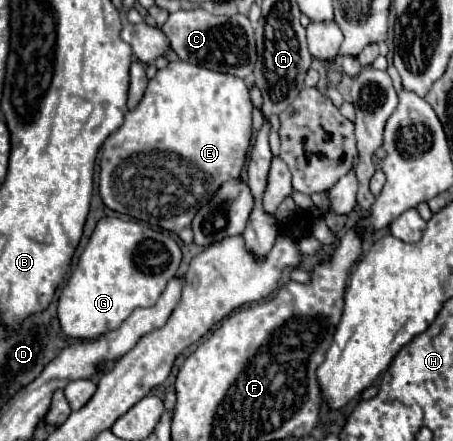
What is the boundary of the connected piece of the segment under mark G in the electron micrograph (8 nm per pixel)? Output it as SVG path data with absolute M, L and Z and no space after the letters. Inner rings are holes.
M103 217L61 291L57 309L61 327L65 327L69 337L83 341L117 329L133 309L157 303L167 281L177 273L179 263L181 249L169 233L155 231L137 221Z

